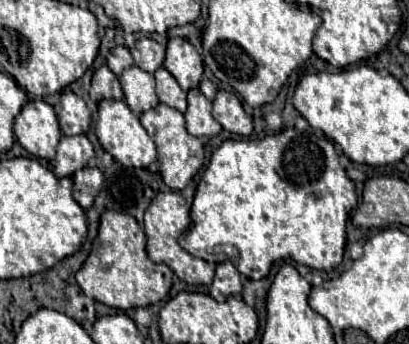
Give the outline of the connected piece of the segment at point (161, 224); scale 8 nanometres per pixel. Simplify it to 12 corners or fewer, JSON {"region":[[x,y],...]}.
{"region":[[160,192],[144,214],[146,252],[188,284],[210,284],[214,264],[178,238],[190,224],[180,192]]}

